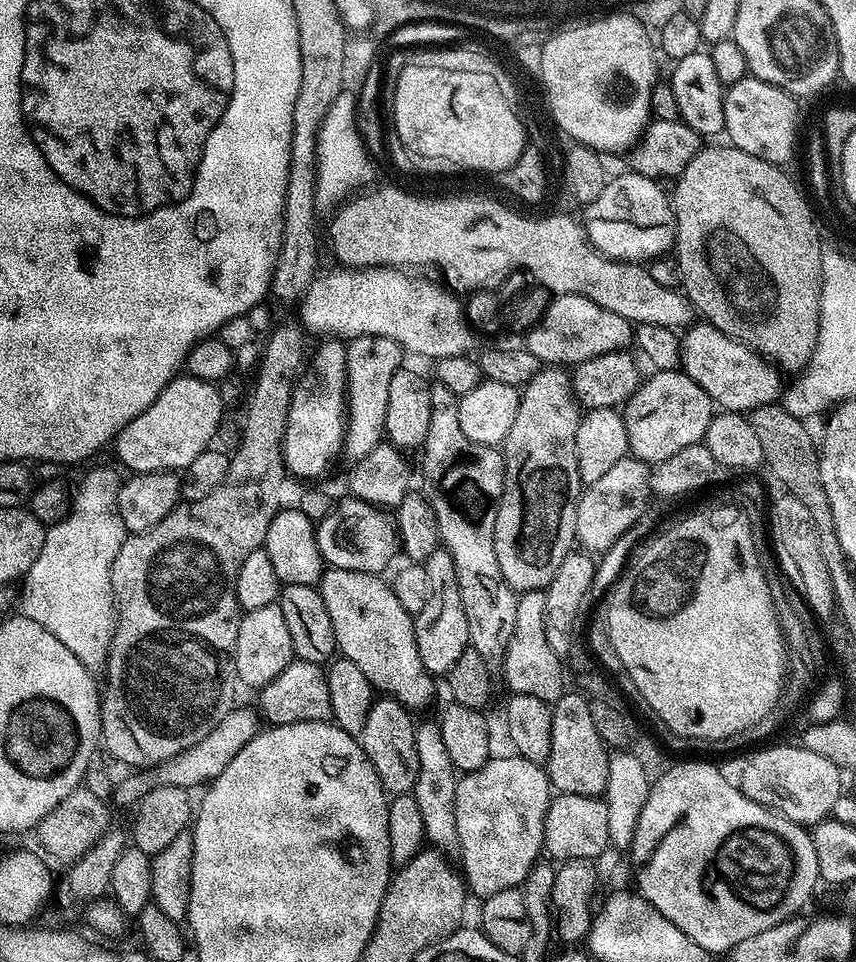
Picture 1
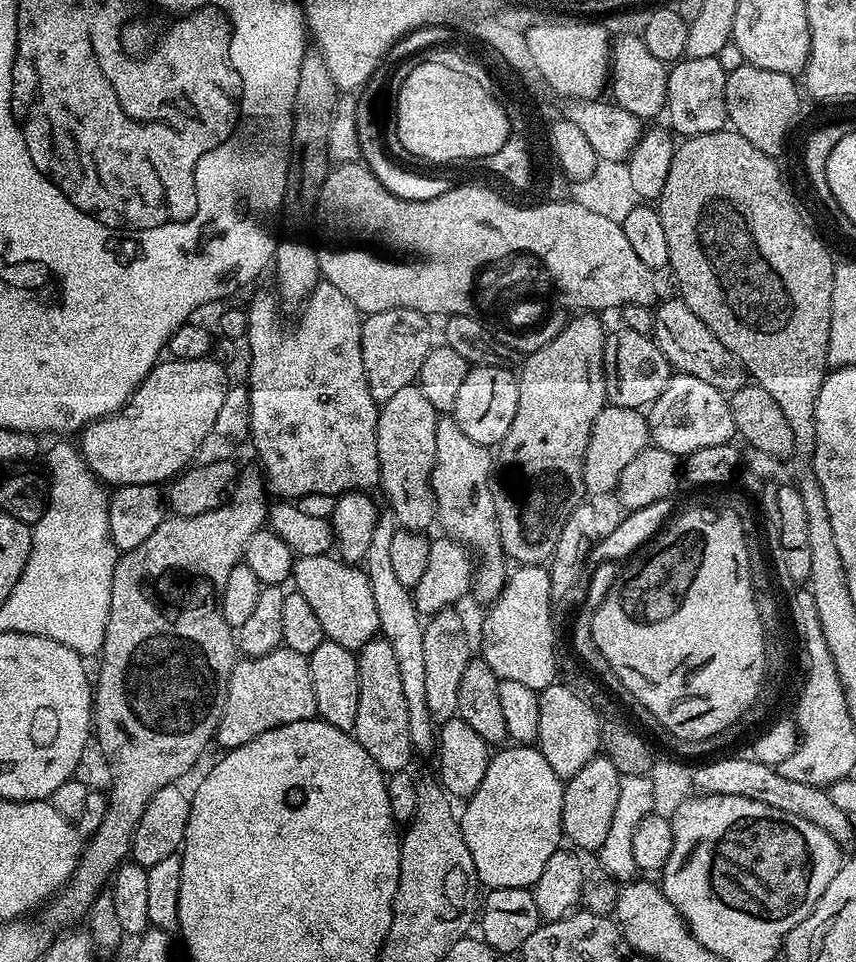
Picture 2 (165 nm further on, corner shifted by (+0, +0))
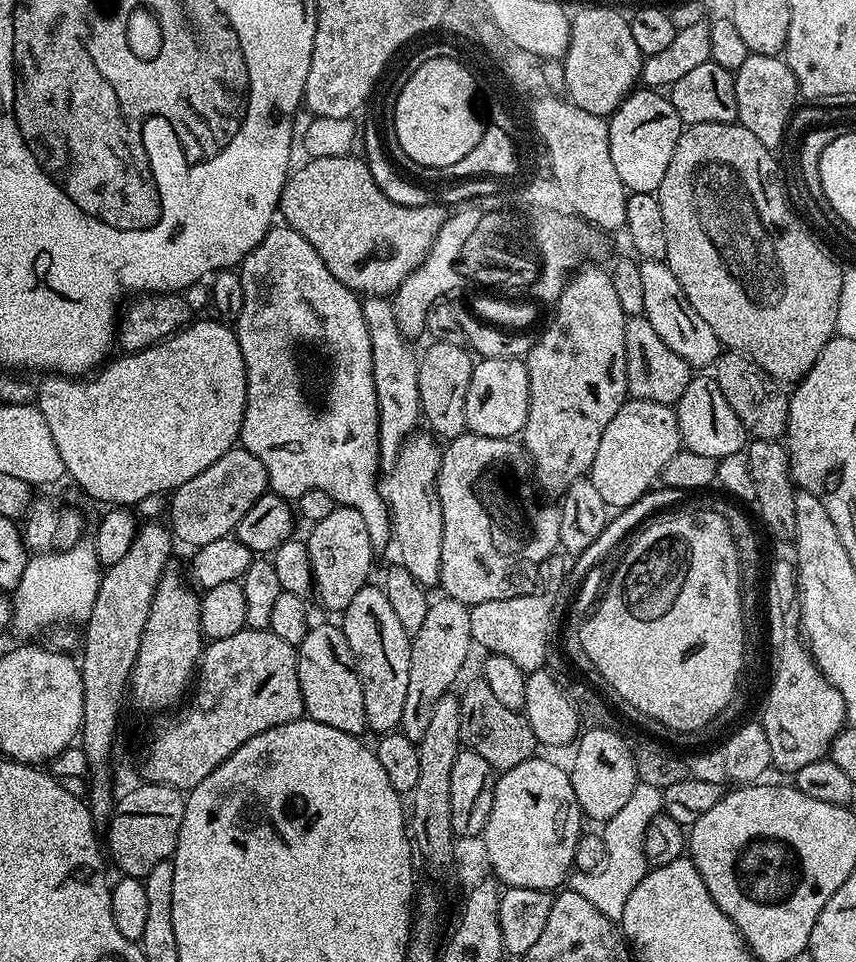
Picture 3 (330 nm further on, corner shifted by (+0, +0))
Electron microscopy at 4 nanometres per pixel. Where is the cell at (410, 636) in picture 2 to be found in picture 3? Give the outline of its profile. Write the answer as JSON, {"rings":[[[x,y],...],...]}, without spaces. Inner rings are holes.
{"rings":[[[273,226],[269,228],[262,242],[250,250],[250,254],[244,259],[238,268],[242,278],[242,314],[234,321],[234,331],[242,358],[246,362],[246,410],[242,418],[242,430],[239,443],[262,466],[266,466],[269,489],[275,495],[284,497],[289,502],[299,501],[306,490],[326,490],[330,498],[336,500],[341,508],[353,508],[362,514],[366,522],[366,530],[370,530],[370,542],[373,549],[380,550],[393,543],[392,539],[392,515],[388,512],[388,503],[384,500],[382,491],[382,465],[380,463],[380,443],[378,442],[378,400],[374,390],[374,378],[372,377],[372,355],[370,354],[370,330],[366,326],[364,317],[364,305],[357,293],[351,292],[330,270],[326,270],[326,262],[318,258],[318,250],[302,238],[294,229],[287,226]]]}

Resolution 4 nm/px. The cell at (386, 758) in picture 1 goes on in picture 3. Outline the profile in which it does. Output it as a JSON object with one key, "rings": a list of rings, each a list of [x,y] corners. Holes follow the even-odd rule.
{"rings":[[[369,582],[354,594],[350,606],[342,613],[344,637],[350,646],[350,654],[356,663],[356,673],[362,682],[362,702],[366,705],[366,722],[369,729],[376,734],[387,734],[397,731],[402,718],[402,705],[406,702],[406,685],[410,682],[410,634],[402,630],[402,622],[394,614],[390,606],[390,598],[386,598],[383,587],[379,583]]]}

